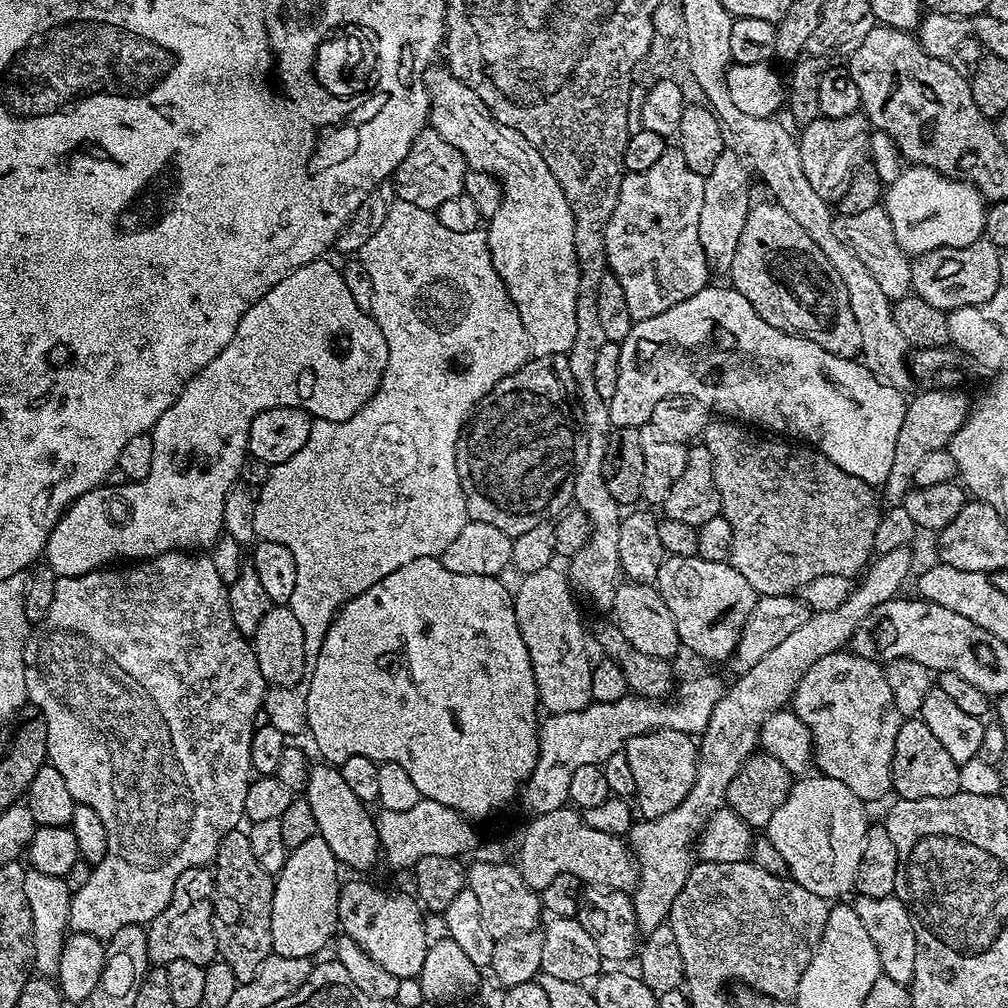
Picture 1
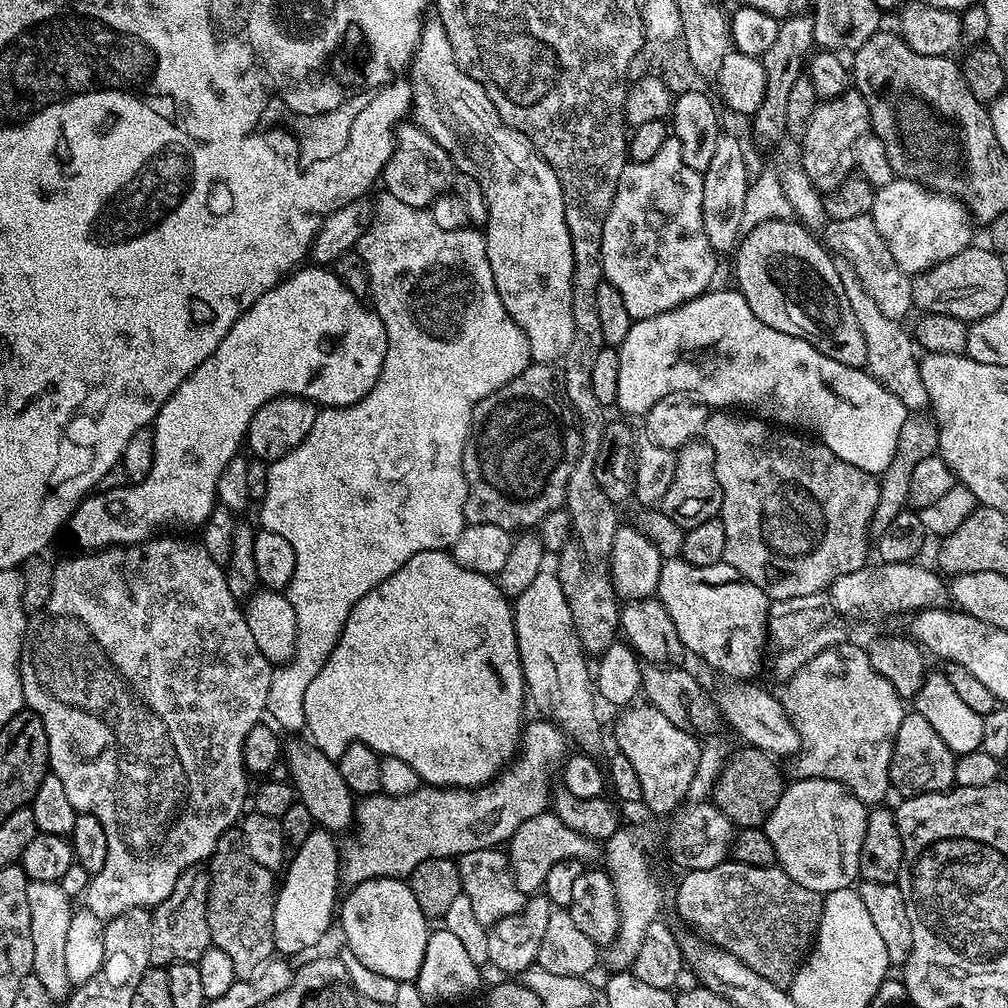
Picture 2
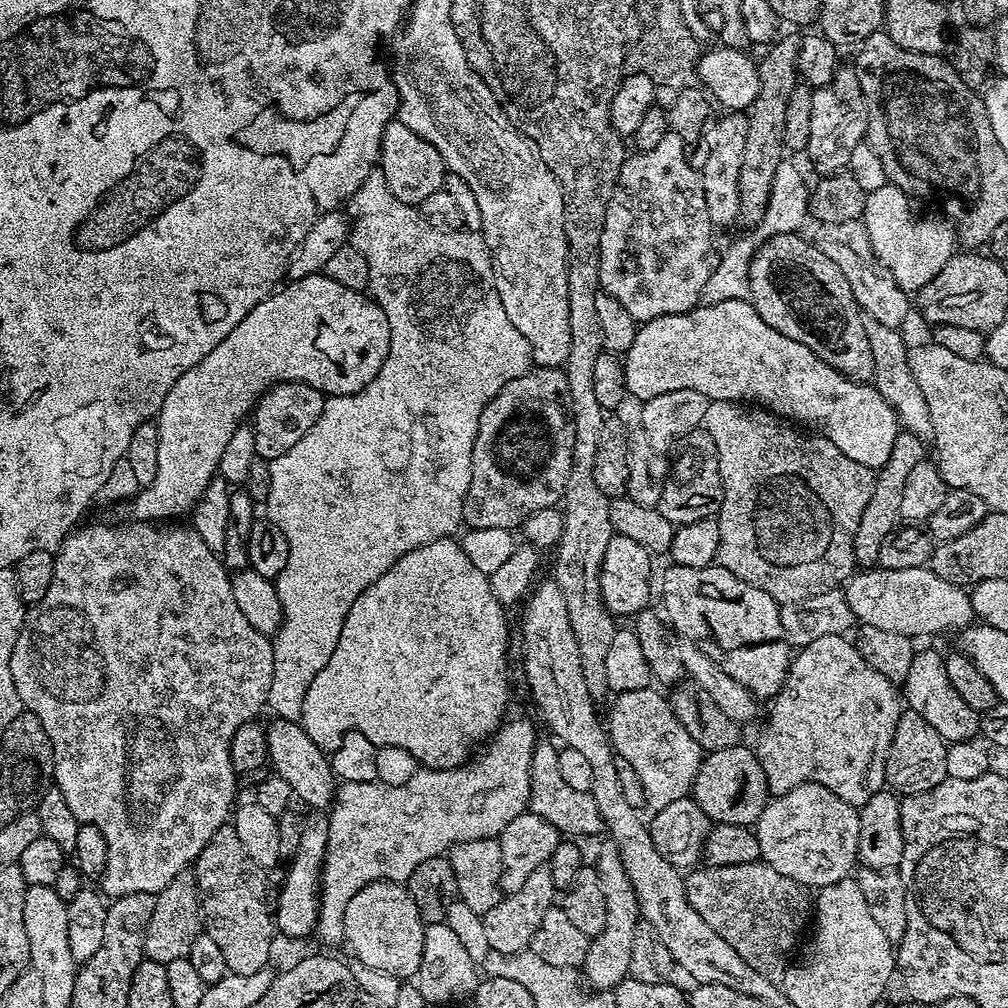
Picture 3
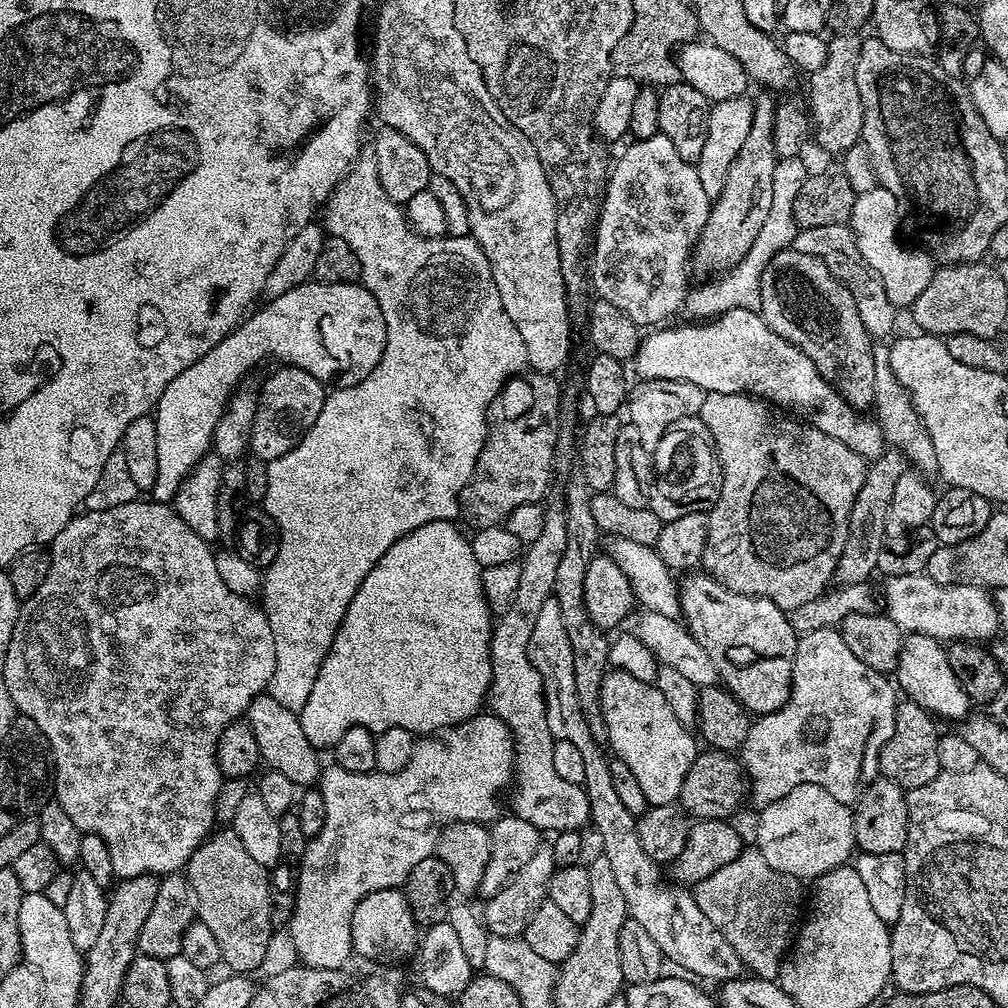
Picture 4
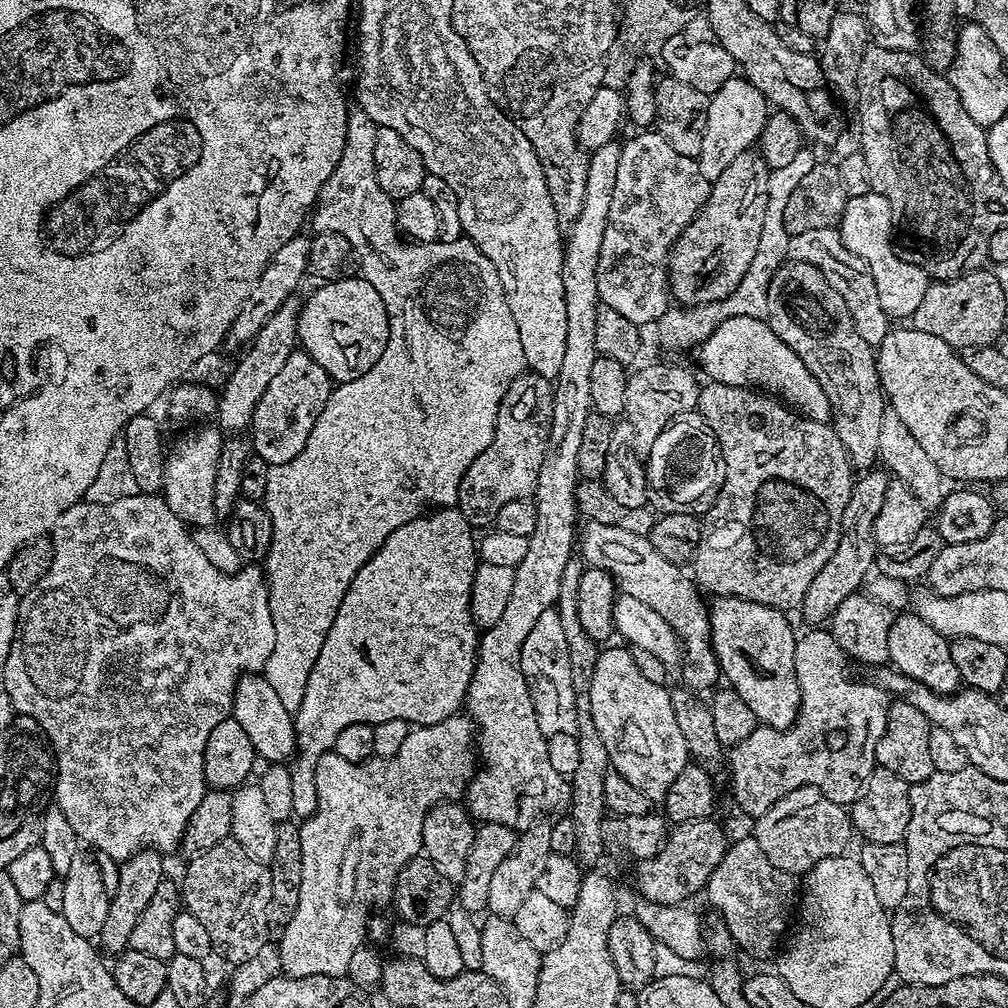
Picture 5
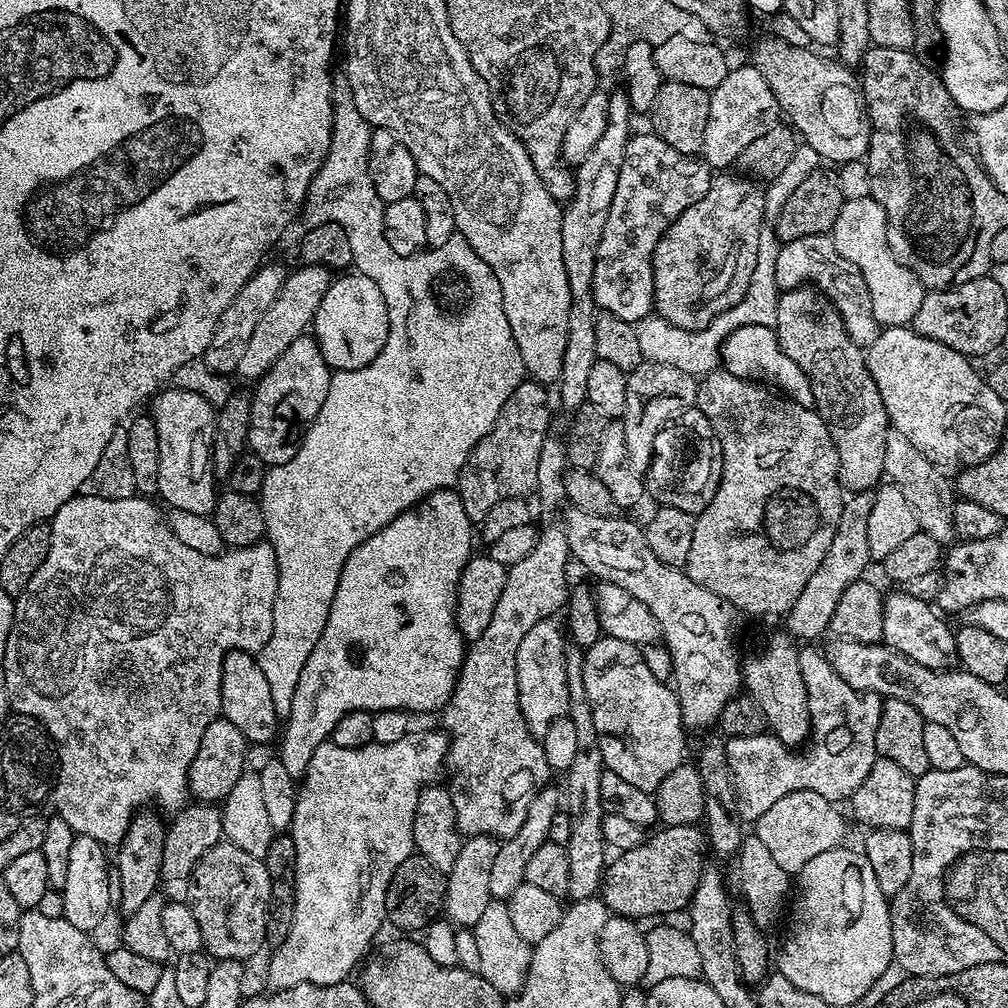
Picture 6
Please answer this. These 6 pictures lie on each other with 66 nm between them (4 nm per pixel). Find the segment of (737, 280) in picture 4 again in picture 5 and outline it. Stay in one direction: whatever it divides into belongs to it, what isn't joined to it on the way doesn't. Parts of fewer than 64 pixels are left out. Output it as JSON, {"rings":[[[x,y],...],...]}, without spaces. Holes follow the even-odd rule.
{"rings":[[[802,150],[794,154],[792,161],[787,166],[778,166],[768,173],[770,190],[768,191],[768,205],[766,206],[766,222],[762,222],[762,238],[758,250],[754,254],[754,262],[750,262],[750,270],[746,270],[746,278],[738,282],[738,286],[729,296],[721,296],[714,302],[705,304],[693,304],[691,306],[672,306],[668,313],[657,320],[654,328],[660,331],[660,344],[664,348],[688,348],[699,346],[722,326],[730,318],[745,316],[746,318],[765,319],[768,314],[768,291],[772,275],[782,267],[789,259],[788,241],[790,239],[784,221],[784,207],[786,201],[790,199],[790,194],[794,194],[794,186],[802,182],[806,174],[818,163],[817,157],[812,157],[808,150]]]}

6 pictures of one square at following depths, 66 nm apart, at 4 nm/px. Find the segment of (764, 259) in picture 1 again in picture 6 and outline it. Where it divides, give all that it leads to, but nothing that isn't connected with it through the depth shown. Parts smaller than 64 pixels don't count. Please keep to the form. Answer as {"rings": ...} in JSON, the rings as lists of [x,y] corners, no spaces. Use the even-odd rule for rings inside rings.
{"rings":[[[812,286],[781,291],[774,331],[782,350],[810,378],[814,407],[838,450],[841,488],[849,493],[875,489],[884,476],[890,425],[882,394],[878,394],[878,386],[874,386],[868,369],[865,349],[846,334],[846,326],[827,295]]]}

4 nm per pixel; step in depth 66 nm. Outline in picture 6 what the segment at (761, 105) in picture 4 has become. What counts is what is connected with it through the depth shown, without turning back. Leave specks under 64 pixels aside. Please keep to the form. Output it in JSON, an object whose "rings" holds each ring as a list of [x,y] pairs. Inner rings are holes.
{"rings":[[[724,170],[719,174],[713,175],[710,186],[706,190],[706,194],[702,194],[702,198],[698,198],[698,202],[691,204],[691,206],[666,229],[652,255],[655,311],[664,318],[666,322],[670,322],[674,326],[685,328],[691,332],[699,328],[704,328],[718,314],[722,314],[730,306],[742,302],[742,298],[750,286],[750,278],[754,278],[754,266],[758,262],[758,254],[760,253],[760,229],[765,227],[766,224],[766,209],[764,207],[765,189],[761,187],[755,179],[749,178],[747,175],[735,174],[736,176],[731,176],[730,173],[731,171]]]}

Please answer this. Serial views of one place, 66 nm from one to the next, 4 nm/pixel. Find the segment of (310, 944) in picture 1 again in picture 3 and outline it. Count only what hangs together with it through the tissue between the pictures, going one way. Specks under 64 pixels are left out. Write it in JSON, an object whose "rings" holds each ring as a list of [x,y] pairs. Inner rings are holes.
{"rings":[[[309,809],[303,815],[301,837],[295,843],[294,860],[278,898],[278,910],[274,912],[277,929],[287,936],[307,937],[315,929],[319,916],[321,866],[324,864],[328,841],[328,812],[325,809]]]}

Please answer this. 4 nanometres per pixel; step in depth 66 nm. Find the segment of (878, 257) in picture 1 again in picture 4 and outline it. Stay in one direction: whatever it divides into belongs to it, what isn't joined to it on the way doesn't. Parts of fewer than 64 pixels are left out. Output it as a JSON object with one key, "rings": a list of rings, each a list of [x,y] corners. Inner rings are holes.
{"rings":[[[848,224],[800,228],[792,247],[797,248],[802,254],[814,254],[814,258],[822,258],[822,262],[826,262],[829,270],[844,283],[846,290],[850,290],[854,306],[858,306],[858,318],[862,318],[862,326],[866,326],[869,336],[891,337],[897,331],[895,330],[897,305],[892,304],[890,298],[886,296],[886,286],[882,286],[882,282],[876,277],[876,271],[862,258]]]}

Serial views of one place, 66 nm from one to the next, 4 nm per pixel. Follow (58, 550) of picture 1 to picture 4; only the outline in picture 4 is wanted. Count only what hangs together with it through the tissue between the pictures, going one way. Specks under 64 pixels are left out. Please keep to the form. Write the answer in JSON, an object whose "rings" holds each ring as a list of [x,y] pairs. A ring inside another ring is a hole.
{"rings":[[[363,283],[299,284],[286,290],[286,294],[271,297],[267,303],[265,308],[257,307],[251,315],[241,320],[230,335],[222,338],[218,346],[214,346],[214,350],[194,362],[194,366],[186,366],[186,370],[182,370],[182,374],[178,374],[178,378],[174,378],[174,382],[170,382],[166,390],[162,390],[162,398],[154,409],[158,430],[158,478],[150,489],[151,499],[161,502],[175,501],[180,483],[192,473],[193,466],[202,457],[209,455],[218,418],[222,418],[228,401],[232,399],[232,393],[241,387],[243,380],[240,379],[259,360],[268,360],[273,356],[280,360],[276,362],[281,365],[306,370],[306,374],[314,374],[314,378],[318,378],[321,384],[336,388],[362,382],[362,378],[369,376],[374,366],[378,366],[386,346],[386,322],[382,318],[382,306],[378,306],[374,294],[370,294],[370,290]]]}

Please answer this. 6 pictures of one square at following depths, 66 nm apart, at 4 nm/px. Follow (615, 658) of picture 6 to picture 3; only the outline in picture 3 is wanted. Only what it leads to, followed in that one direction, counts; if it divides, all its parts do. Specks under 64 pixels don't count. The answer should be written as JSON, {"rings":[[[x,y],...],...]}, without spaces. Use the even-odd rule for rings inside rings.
{"rings":[[[651,686],[619,693],[615,697],[616,701],[613,702],[608,716],[606,712],[606,731],[616,755],[626,758],[626,762],[630,762],[630,766],[634,766],[638,778],[642,778],[647,803],[649,805],[652,803],[652,806],[656,808],[664,808],[670,802],[678,802],[691,793],[692,783],[700,769],[702,750],[698,746],[698,742],[694,742],[694,738],[690,738],[690,734],[686,734],[686,726],[682,726],[682,722],[678,722],[669,697],[665,693],[663,696],[662,693],[655,692],[655,690],[660,691]]]}

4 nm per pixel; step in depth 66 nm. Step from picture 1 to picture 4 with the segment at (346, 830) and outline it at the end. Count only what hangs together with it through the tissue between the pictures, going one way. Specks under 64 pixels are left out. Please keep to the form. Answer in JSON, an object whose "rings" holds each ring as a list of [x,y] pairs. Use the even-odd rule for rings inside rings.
{"rings":[[[261,694],[250,702],[246,722],[254,732],[265,769],[286,774],[286,778],[290,778],[290,782],[297,786],[312,786],[319,781],[322,771],[321,753],[306,738],[297,713],[286,710],[286,706],[281,706],[279,702],[274,702],[272,696]]]}

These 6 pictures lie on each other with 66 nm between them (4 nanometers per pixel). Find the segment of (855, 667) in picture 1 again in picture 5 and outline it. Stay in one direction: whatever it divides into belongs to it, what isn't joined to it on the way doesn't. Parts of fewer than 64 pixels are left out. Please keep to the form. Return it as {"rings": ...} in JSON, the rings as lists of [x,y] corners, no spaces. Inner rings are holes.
{"rings":[[[813,627],[808,630],[805,636],[803,633],[797,639],[794,646],[794,670],[802,674],[802,691],[800,693],[800,712],[796,715],[796,721],[786,729],[758,726],[754,730],[754,734],[750,734],[750,738],[746,738],[746,742],[738,742],[730,752],[732,788],[736,791],[736,800],[740,803],[740,808],[746,815],[752,816],[751,818],[758,818],[762,814],[766,814],[766,810],[770,810],[770,806],[774,806],[774,802],[786,798],[786,794],[790,794],[790,790],[798,790],[799,788],[816,788],[822,794],[826,794],[826,798],[830,798],[830,802],[838,802],[845,806],[852,805],[864,793],[865,783],[872,777],[872,771],[878,766],[876,762],[878,738],[882,738],[882,734],[886,730],[890,696],[883,688],[879,688],[875,682],[868,681],[867,684],[864,680],[851,680],[848,677],[848,664],[850,665],[850,657],[842,650],[842,646],[838,646],[838,642],[833,638],[832,633],[823,627]]]}

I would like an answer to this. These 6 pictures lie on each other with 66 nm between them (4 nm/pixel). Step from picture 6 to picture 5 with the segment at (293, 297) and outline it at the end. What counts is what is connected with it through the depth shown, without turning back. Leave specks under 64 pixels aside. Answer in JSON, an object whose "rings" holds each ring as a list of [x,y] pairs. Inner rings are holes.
{"rings":[[[296,298],[288,299],[258,330],[258,334],[253,338],[251,344],[247,345],[239,353],[236,365],[232,368],[232,373],[228,376],[228,381],[224,384],[224,393],[219,393],[214,416],[217,416],[219,427],[228,434],[240,434],[251,425],[252,415],[258,406],[258,398],[266,394],[266,386],[270,386],[270,381],[282,370],[286,358],[297,347],[296,323],[300,317],[301,301]]]}

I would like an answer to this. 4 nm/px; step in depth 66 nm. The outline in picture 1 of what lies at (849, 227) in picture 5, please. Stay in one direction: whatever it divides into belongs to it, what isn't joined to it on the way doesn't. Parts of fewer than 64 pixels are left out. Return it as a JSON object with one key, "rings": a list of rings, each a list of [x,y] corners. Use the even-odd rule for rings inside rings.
{"rings":[[[921,164],[905,167],[898,174],[898,178],[894,178],[894,182],[887,185],[882,196],[882,207],[886,214],[890,214],[890,226],[894,226],[894,238],[898,238],[898,246],[902,246],[902,250],[912,258],[939,248],[970,246],[984,236],[984,223],[988,221],[986,201],[973,184],[967,184],[964,180],[953,180],[951,176],[943,176],[941,172],[935,172],[933,168]]]}

